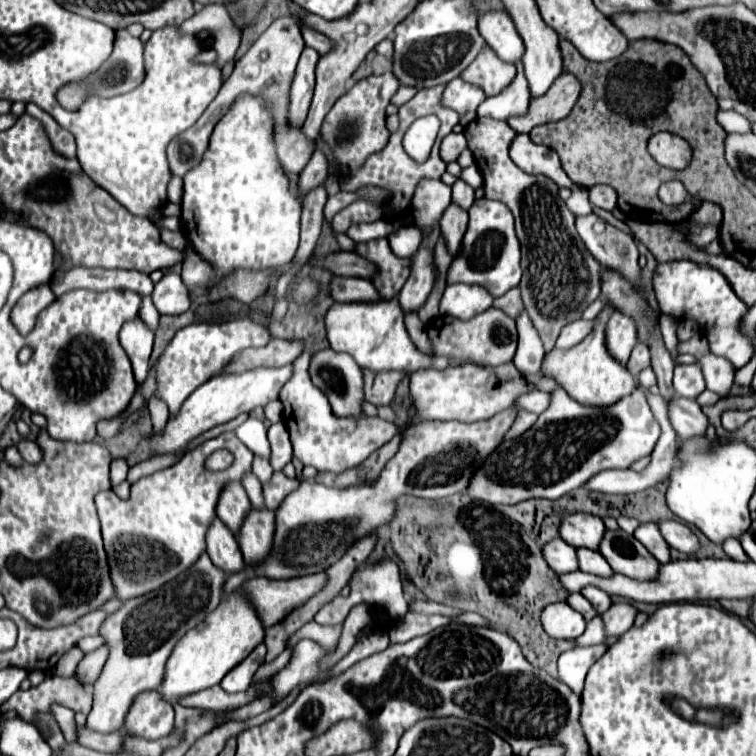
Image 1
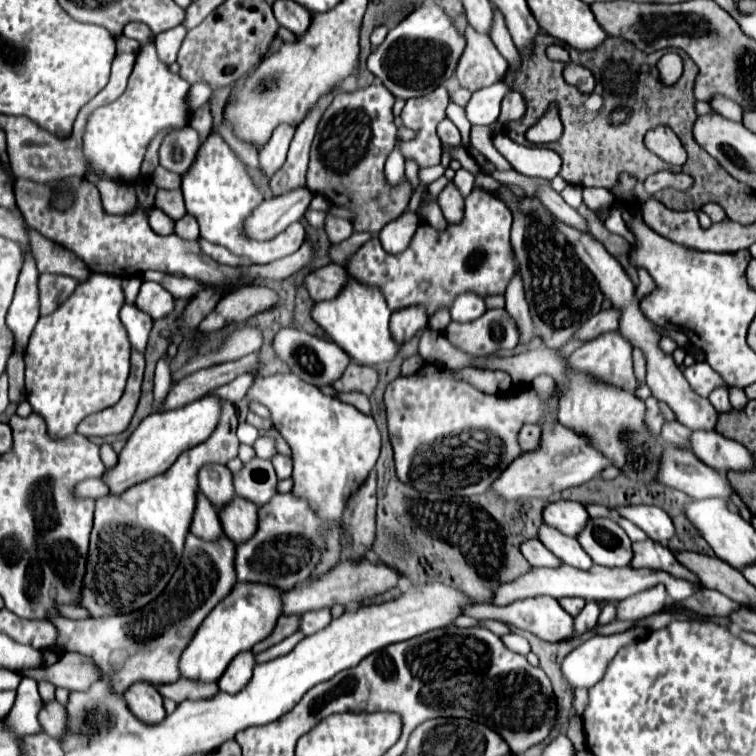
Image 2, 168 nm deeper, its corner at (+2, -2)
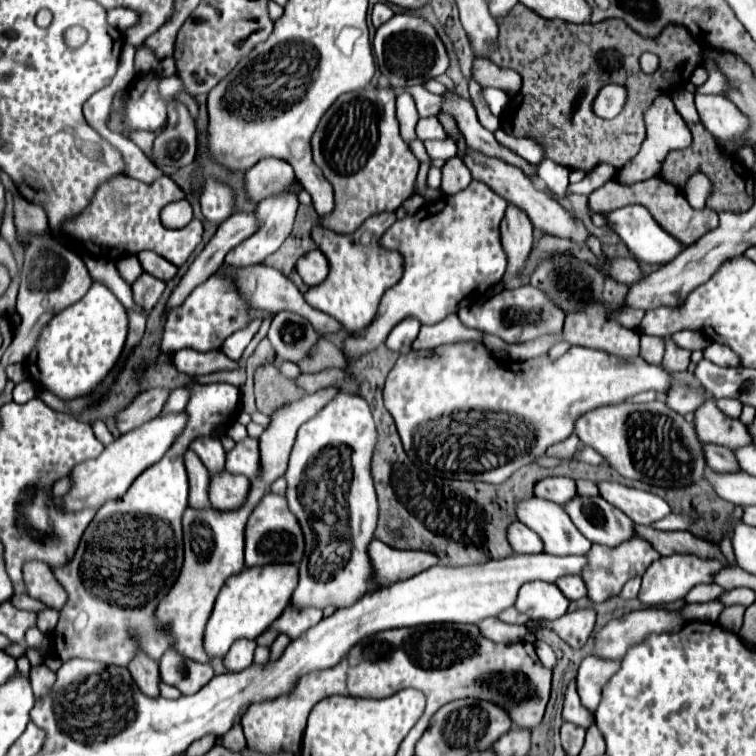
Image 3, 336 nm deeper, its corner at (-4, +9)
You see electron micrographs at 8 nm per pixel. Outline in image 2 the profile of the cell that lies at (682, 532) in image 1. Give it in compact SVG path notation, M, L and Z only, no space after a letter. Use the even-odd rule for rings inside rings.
M623 506L617 508L617 512L631 520L633 524L637 524L651 540L667 544L673 536L675 536L675 526L671 522L671 518L657 506Z

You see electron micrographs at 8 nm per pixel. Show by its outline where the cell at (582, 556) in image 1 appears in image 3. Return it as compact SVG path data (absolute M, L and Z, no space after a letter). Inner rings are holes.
M529 497L517 503L517 521L535 531L543 541L543 553L549 555L585 555L591 549L589 539L575 529L565 509L541 497Z

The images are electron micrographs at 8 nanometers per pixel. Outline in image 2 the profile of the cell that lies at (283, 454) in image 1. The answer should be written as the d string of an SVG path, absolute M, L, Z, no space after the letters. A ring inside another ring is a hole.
M261 436L255 444L253 444L255 452L257 452L257 458L261 460L273 460L273 456L277 454L277 448L275 448L275 440L271 440L271 436Z

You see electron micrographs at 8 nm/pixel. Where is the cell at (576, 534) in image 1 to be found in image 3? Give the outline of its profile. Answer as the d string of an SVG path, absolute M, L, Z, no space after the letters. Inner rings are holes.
M545 477L535 485L533 493L553 503L565 505L569 499L577 495L577 489L575 489L575 481L569 477Z

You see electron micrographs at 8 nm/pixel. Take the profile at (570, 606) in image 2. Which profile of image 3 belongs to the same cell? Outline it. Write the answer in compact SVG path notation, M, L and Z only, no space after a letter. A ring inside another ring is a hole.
M561 577L561 581L555 581L555 585L561 589L561 593L571 599L571 601L579 601L585 597L585 583L581 577Z

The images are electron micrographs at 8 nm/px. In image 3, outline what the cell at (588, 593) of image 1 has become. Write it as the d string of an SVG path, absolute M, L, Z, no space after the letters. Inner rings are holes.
M577 609L573 613L565 613L565 617L559 617L557 621L535 620L534 622L530 620L527 623L528 628L533 625L557 631L557 635L567 645L571 645L573 649L581 649L593 631L595 611L593 609Z

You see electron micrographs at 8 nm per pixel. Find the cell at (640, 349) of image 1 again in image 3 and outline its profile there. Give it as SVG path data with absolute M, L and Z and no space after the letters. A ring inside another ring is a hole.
M641 335L641 357L651 363L651 365L661 365L663 359L663 351L665 351L665 343L661 337L653 337L653 335Z

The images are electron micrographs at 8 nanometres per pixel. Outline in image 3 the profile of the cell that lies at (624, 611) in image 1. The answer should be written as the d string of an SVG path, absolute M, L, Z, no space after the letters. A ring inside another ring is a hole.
M673 553L669 557L661 557L655 563L651 563L647 567L647 571L643 573L643 583L641 583L641 591L639 591L639 601L645 605L665 605L665 603L673 603L673 601L681 601L685 599L685 595L701 583L713 583L713 577L723 569L723 561L717 559L703 559L703 557L695 557L691 553Z

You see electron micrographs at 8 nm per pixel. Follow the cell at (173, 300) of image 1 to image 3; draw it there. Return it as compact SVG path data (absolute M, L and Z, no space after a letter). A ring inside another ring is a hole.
M143 273L133 285L133 301L137 301L137 305L141 305L141 309L145 311L151 311L153 305L159 301L163 289L165 289L165 283L149 273Z

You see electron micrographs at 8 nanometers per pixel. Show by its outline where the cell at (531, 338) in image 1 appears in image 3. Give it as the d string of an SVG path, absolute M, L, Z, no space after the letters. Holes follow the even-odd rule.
M507 205L505 217L501 221L501 243L509 257L509 265L503 281L507 289L521 287L523 281L517 275L523 269L533 249L533 225L523 209L517 209L515 205Z

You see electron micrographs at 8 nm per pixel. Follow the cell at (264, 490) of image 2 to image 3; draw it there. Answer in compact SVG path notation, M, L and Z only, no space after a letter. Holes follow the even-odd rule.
M245 437L237 441L231 451L225 455L225 469L229 473L241 473L245 477L253 477L259 473L259 443L257 439Z

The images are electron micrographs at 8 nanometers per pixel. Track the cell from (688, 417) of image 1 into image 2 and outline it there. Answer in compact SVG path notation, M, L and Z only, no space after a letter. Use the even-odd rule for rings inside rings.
M693 430L689 436L689 448L699 460L707 466L727 472L727 470L751 470L755 460L739 442L721 436L719 432L711 430Z

